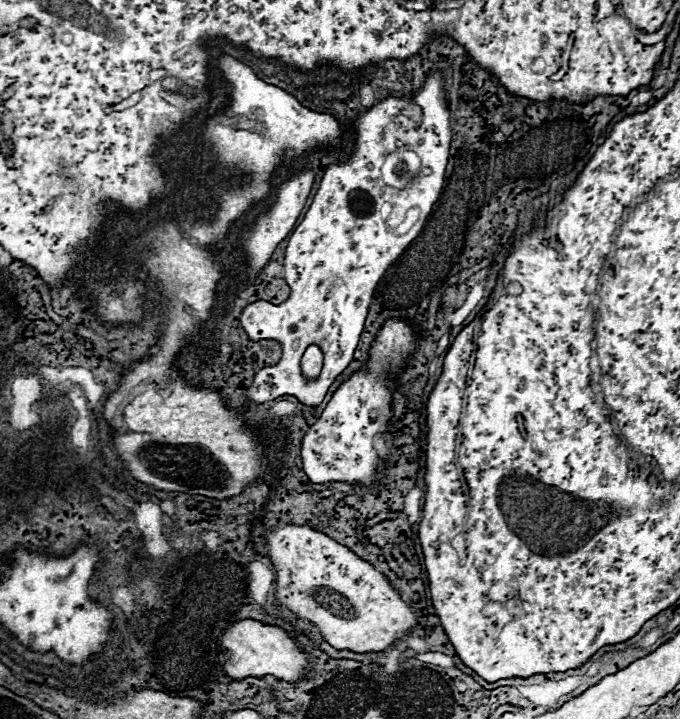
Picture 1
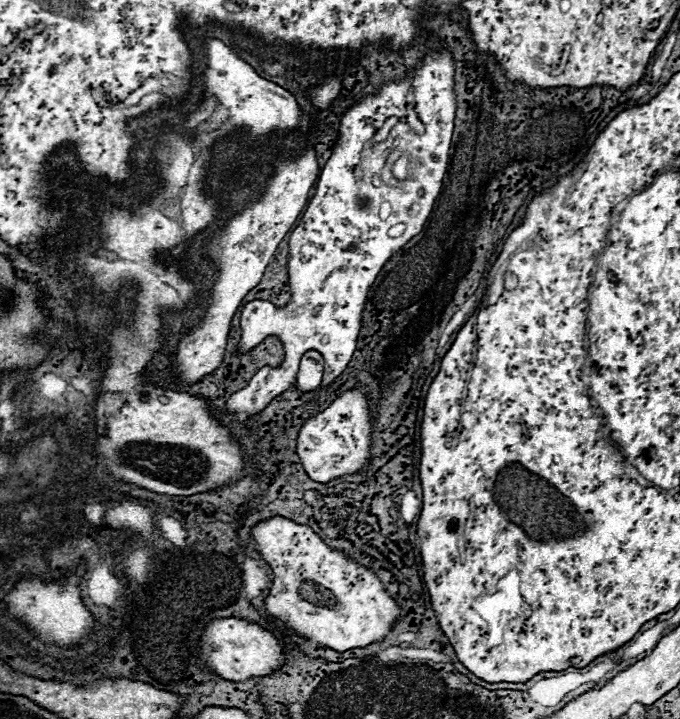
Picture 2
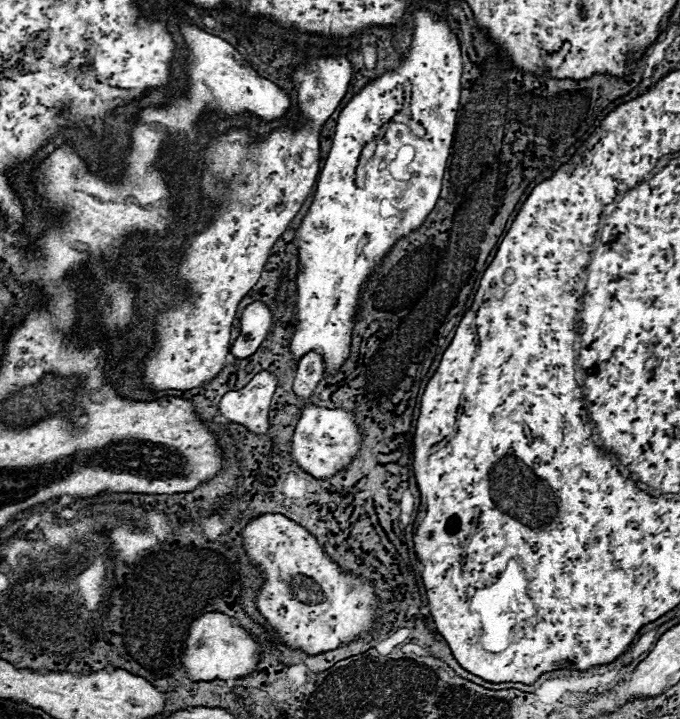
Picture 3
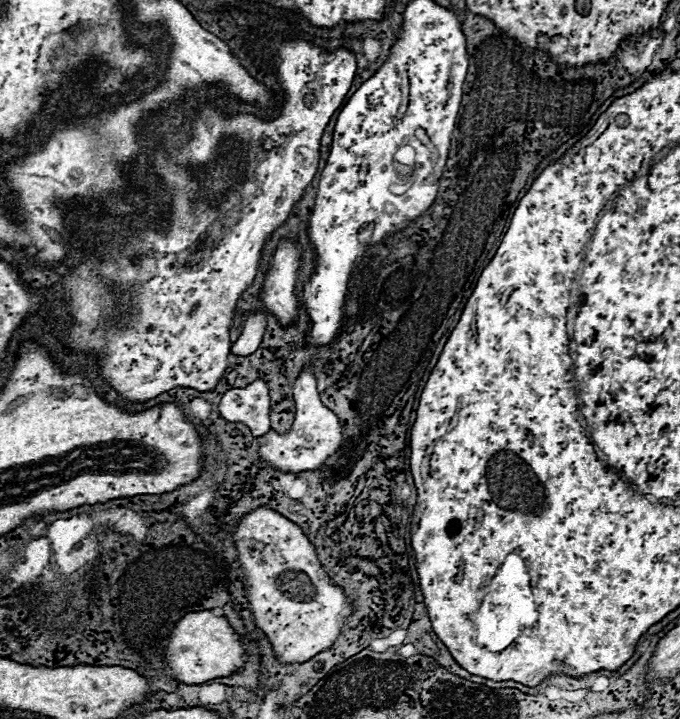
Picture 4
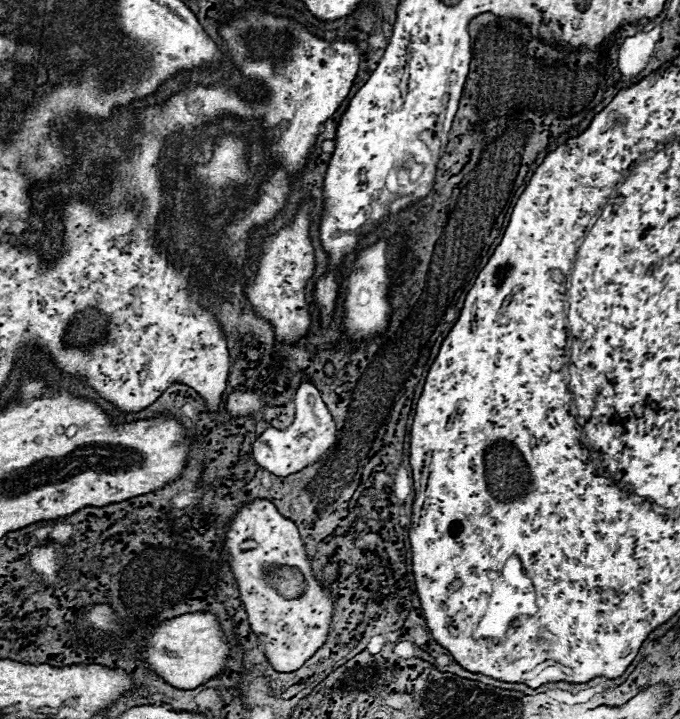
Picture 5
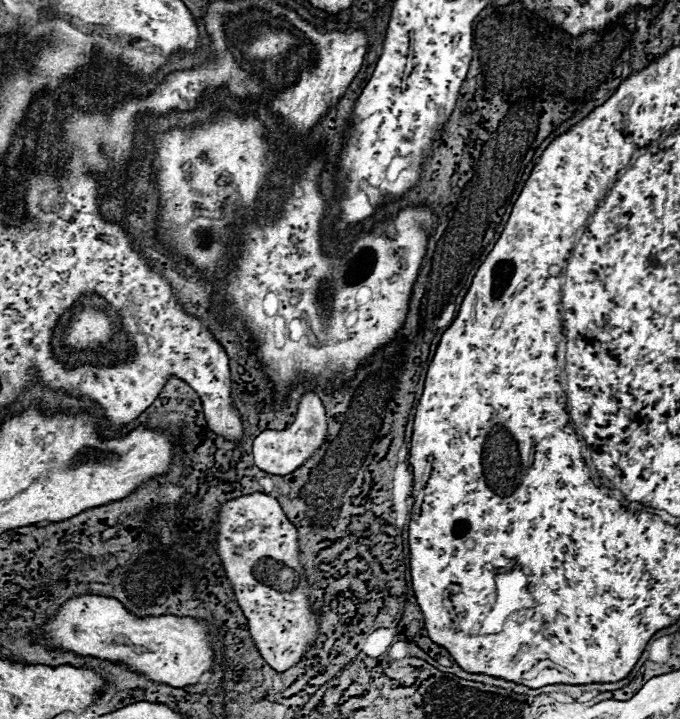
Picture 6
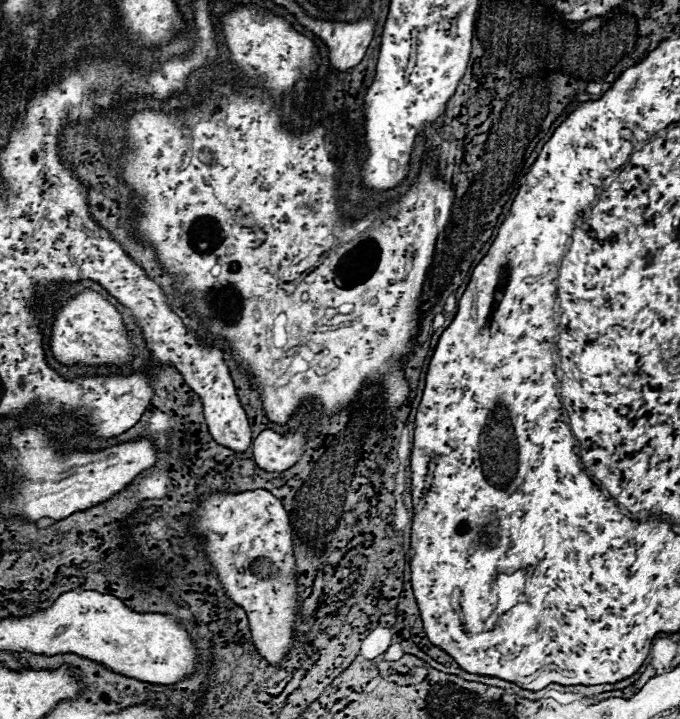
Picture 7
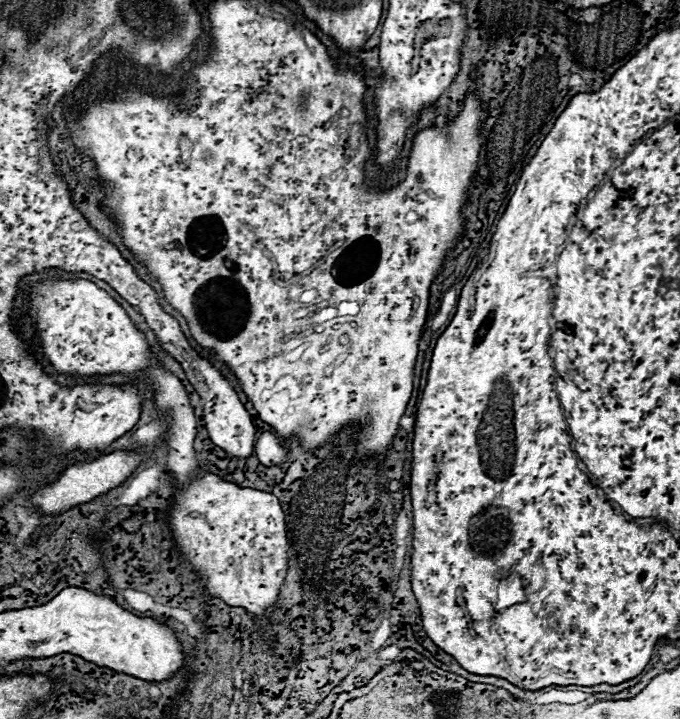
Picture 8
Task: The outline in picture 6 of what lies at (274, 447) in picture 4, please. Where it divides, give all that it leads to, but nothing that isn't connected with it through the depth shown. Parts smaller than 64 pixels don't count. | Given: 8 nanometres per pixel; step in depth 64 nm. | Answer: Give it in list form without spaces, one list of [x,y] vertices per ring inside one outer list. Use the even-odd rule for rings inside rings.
[[[306,390],[298,400],[298,414],[296,420],[286,430],[264,430],[254,440],[254,458],[256,466],[268,474],[274,476],[286,476],[292,474],[296,468],[300,468],[308,458],[312,458],[322,444],[328,440],[328,420],[326,420],[326,408],[320,400],[320,396],[312,390]]]

